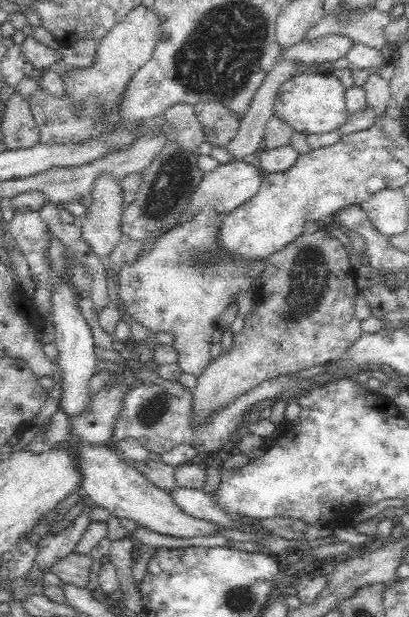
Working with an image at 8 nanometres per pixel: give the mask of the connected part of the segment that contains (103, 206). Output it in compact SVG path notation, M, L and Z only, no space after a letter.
M102 174L91 193L93 204L88 215L80 220L83 239L106 264L110 253L121 239L121 221L124 211L122 188L109 174Z

